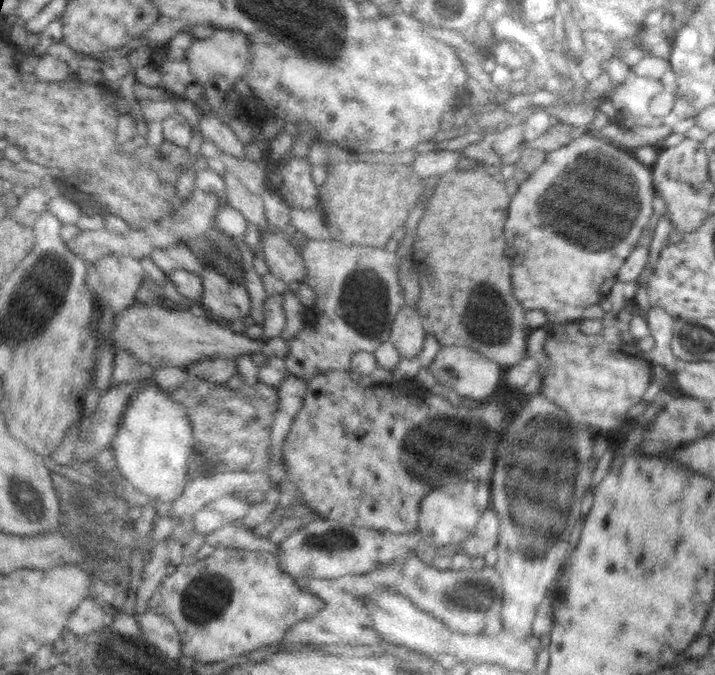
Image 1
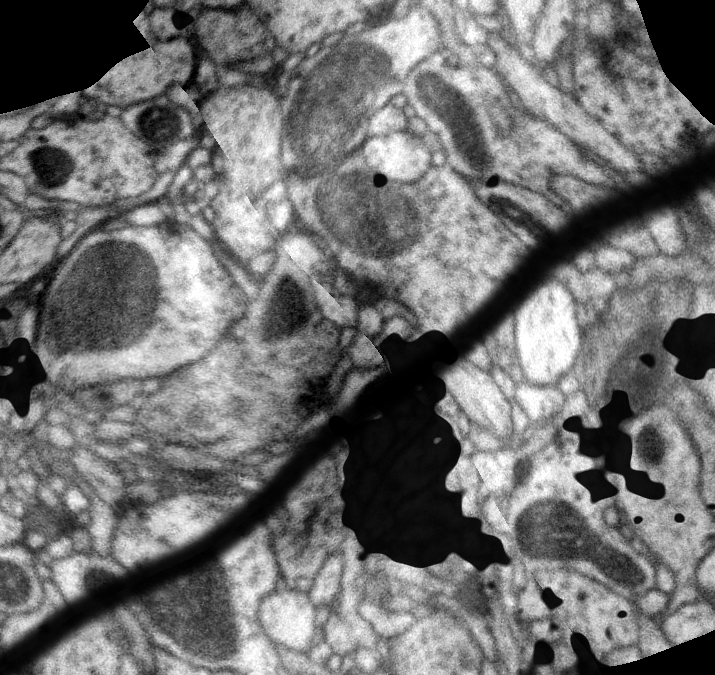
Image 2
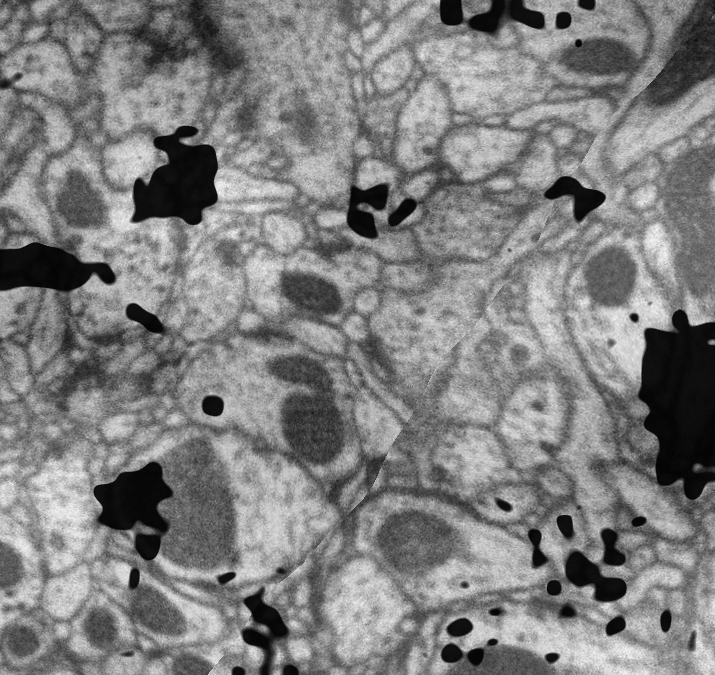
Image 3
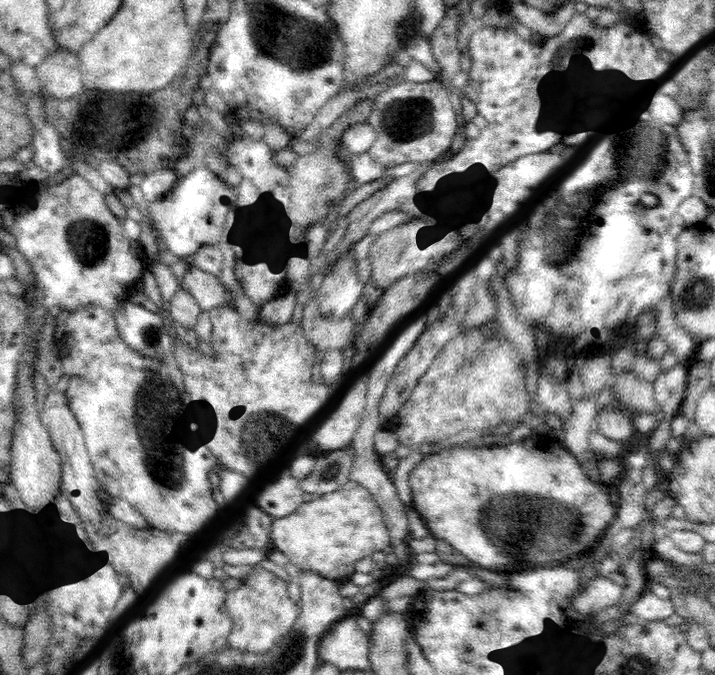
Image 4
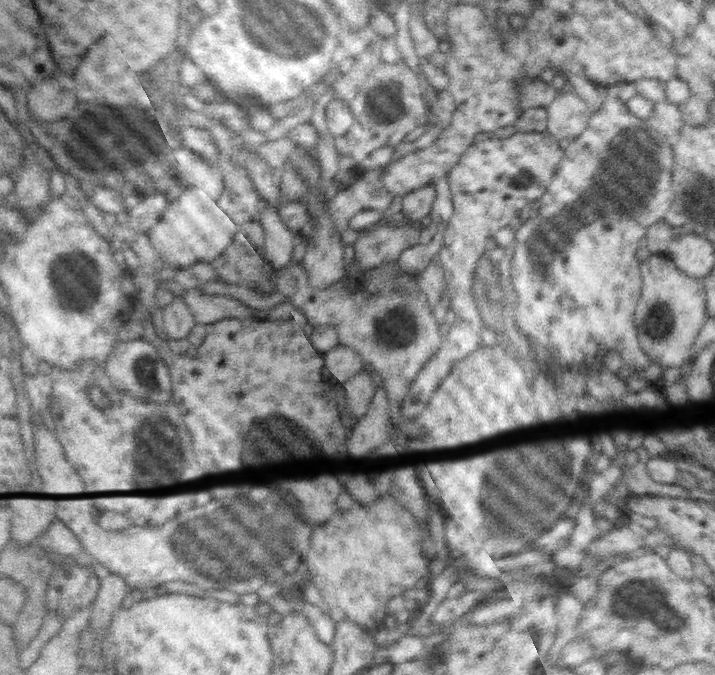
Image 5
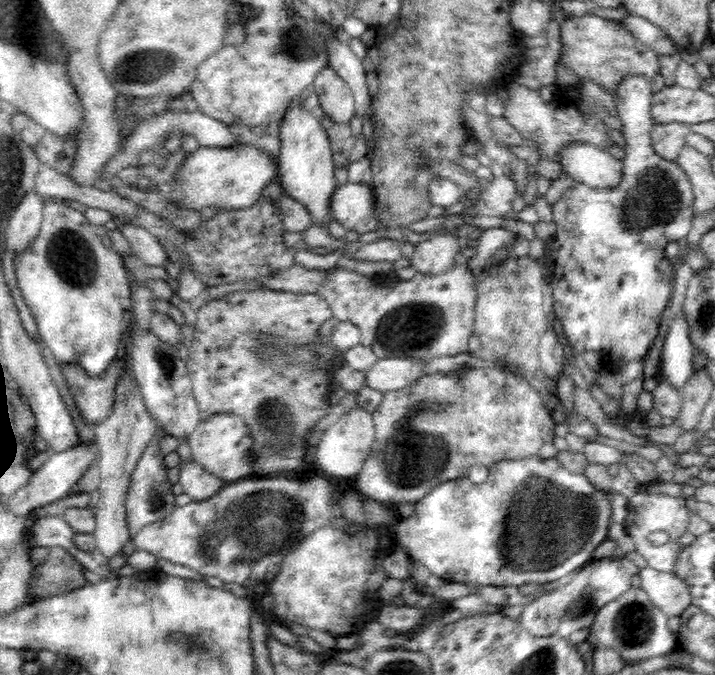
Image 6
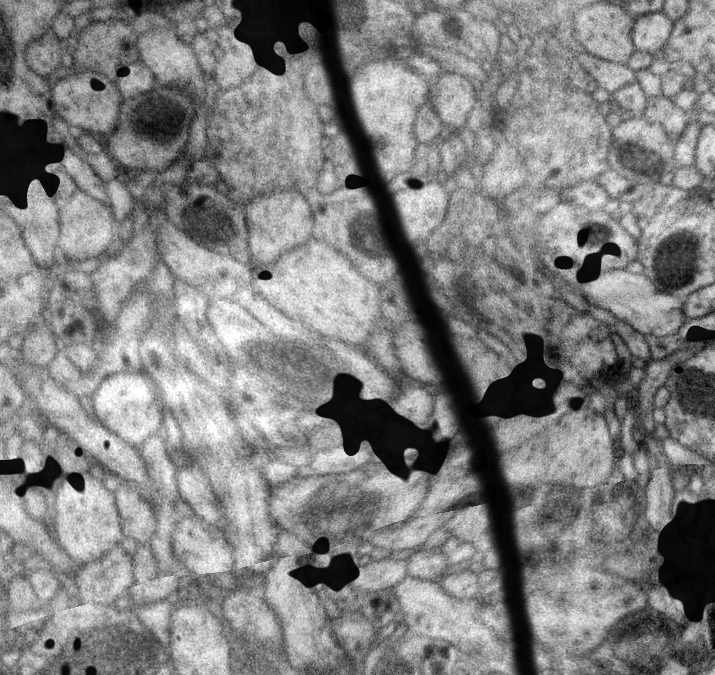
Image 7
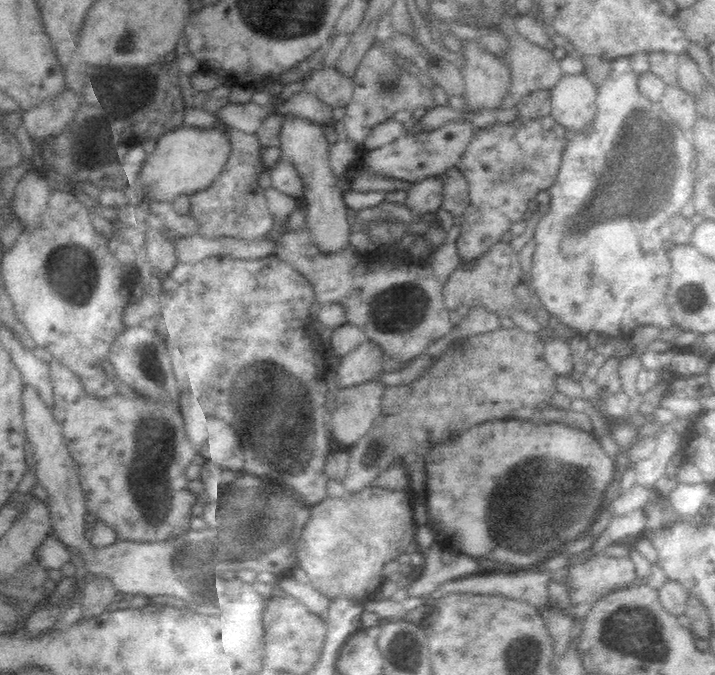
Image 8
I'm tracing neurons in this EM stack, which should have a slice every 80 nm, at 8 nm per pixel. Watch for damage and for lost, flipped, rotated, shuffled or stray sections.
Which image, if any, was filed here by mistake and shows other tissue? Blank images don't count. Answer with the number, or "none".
7

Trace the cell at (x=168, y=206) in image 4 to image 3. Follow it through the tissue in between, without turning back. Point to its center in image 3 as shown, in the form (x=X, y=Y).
(x=479, y=152)

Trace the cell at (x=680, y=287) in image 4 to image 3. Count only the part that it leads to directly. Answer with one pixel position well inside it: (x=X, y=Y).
(x=11, y=303)

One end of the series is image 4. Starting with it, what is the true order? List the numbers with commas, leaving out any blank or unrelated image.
4, 5, 8, 2, 1, 6, 3

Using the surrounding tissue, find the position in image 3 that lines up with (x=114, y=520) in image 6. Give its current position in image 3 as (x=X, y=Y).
(x=597, y=555)

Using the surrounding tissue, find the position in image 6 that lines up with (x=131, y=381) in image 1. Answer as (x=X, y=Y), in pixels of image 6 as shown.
(x=264, y=155)

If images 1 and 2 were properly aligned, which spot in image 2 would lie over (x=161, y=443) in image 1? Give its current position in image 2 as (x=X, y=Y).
(x=536, y=338)

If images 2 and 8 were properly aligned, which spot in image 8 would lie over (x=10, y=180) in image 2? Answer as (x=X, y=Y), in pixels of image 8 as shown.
(x=568, y=669)

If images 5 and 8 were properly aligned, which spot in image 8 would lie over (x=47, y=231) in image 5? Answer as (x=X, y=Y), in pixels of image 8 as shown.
(x=41, y=223)

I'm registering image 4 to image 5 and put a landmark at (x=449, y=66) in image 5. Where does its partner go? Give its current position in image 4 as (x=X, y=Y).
(x=481, y=90)

